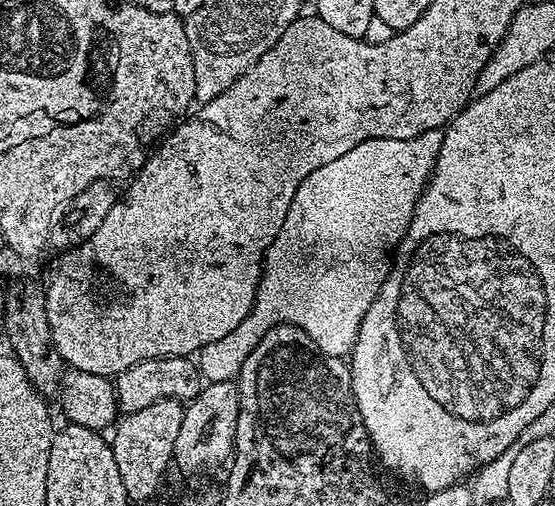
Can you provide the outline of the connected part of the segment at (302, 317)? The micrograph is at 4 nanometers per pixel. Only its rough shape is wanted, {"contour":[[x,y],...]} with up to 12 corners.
{"contour":[[443,129],[312,170],[248,318],[196,353],[237,381],[294,324],[344,356],[440,154]]}

